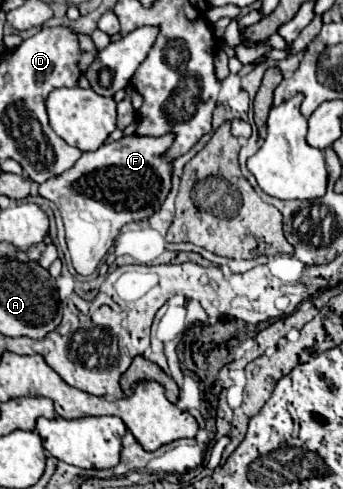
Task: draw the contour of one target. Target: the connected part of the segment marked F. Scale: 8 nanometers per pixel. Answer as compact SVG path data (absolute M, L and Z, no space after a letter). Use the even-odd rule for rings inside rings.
M132 134L118 142L104 144L94 152L82 152L66 174L38 184L40 196L52 200L62 212L68 252L80 276L96 272L124 224L150 218L162 206L170 192L170 162L162 160L162 154L172 142L172 134L160 138Z

